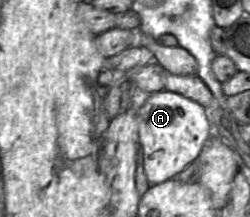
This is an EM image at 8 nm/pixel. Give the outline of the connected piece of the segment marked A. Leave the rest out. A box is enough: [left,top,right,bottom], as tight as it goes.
[137,90,213,185]

